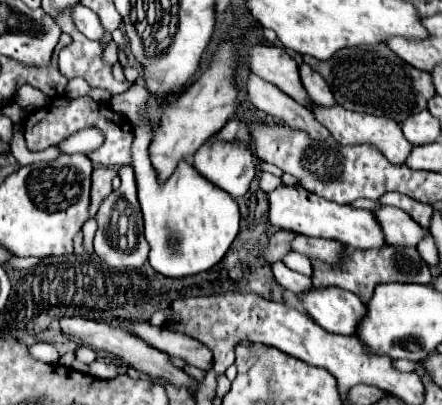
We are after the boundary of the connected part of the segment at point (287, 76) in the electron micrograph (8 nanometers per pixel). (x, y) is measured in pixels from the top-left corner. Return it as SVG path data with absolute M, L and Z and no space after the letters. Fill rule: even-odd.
M255 45L255 47L247 49L245 57L255 75L259 75L261 79L267 79L267 83L279 87L285 95L291 95L291 99L295 99L297 103L307 105L309 109L317 107L301 85L299 67L297 67L295 59L289 57L281 47Z

